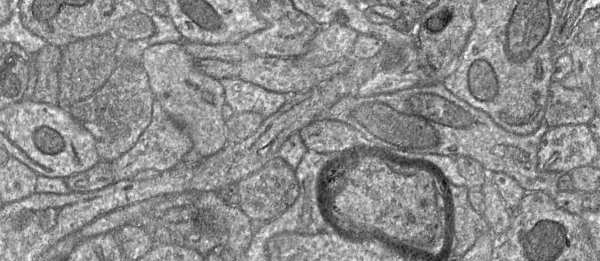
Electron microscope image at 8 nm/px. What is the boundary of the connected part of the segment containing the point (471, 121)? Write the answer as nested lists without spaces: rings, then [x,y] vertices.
[[[440,82],[364,97],[348,95],[323,111],[318,120],[344,122],[360,132],[363,136],[363,143],[383,146],[392,150],[435,153],[454,158],[469,156],[480,162],[488,173],[504,172],[513,177],[527,192],[543,191],[554,197],[559,191],[558,179],[562,173],[543,171],[539,169],[538,165],[540,142],[550,127],[543,122],[531,134],[519,135],[509,132],[496,124],[486,112],[474,108],[458,98]]]

